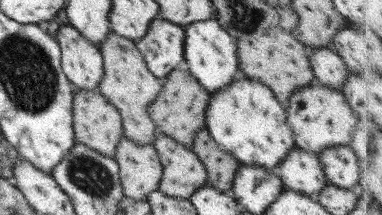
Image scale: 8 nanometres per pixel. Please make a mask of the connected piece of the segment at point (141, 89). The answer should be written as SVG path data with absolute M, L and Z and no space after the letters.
M111 32L99 46L103 76L97 84L98 92L118 110L122 131L127 140L131 140L137 146L152 144L157 128L147 114L147 106L161 92L162 79L155 78L147 70L134 41Z

